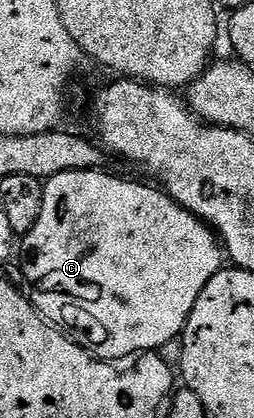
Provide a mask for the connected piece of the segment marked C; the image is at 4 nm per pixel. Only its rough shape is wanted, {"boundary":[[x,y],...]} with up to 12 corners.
{"boundary":[[44,182],[41,316],[121,363],[180,338],[223,268],[152,184]]}

